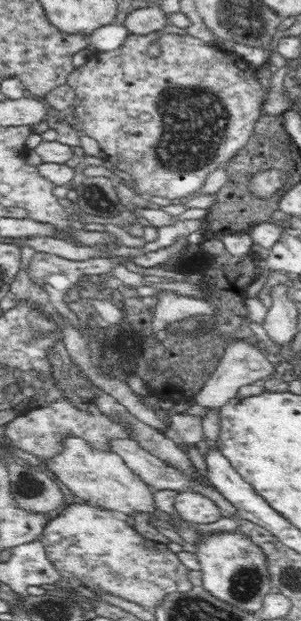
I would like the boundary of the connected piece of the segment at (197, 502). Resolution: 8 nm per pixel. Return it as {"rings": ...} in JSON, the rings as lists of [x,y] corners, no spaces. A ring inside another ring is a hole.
{"rings":[[[191,490],[177,493],[173,507],[181,518],[193,524],[209,524],[222,517],[215,502]]]}

